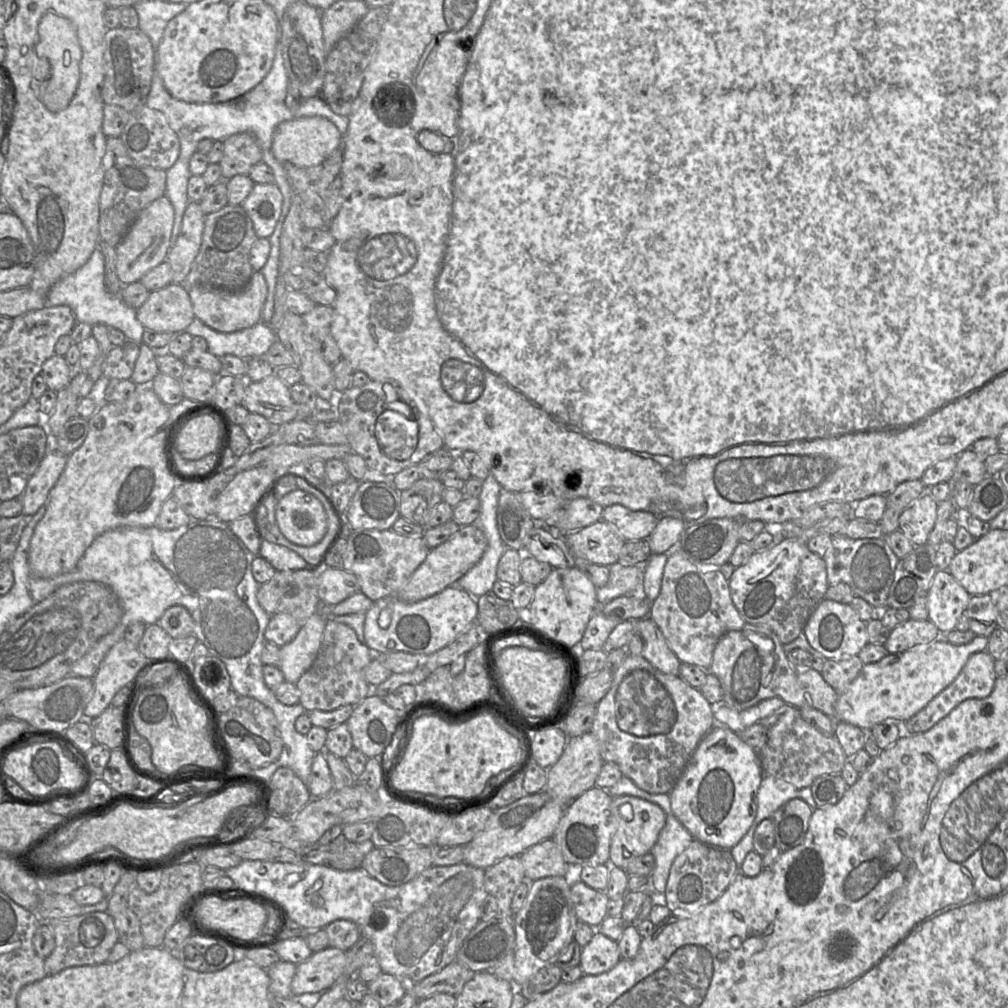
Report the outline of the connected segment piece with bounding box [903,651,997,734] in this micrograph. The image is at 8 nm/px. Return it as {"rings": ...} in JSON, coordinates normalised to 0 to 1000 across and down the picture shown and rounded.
{"rings":[[[979,646],[964,649],[948,674],[915,704],[898,716],[896,728],[918,726],[939,710],[953,696],[964,692],[980,691],[985,686],[989,674],[986,657],[987,655]]]}

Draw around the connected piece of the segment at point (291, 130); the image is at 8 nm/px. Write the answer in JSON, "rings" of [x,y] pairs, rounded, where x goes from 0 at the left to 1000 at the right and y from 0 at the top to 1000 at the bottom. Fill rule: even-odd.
{"rings":[[[318,115],[290,116],[279,121],[272,130],[270,152],[280,163],[310,166],[317,163],[335,147],[340,148],[340,134],[324,117]]]}

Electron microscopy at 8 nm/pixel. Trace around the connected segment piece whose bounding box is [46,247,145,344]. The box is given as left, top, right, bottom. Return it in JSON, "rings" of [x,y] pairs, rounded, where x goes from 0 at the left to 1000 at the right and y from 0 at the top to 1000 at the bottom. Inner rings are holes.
{"rings":[[[98,245],[92,249],[88,258],[80,266],[60,277],[49,288],[46,304],[58,303],[68,304],[74,313],[75,320],[103,321],[107,325],[120,327],[128,338],[142,340],[144,325],[136,316],[136,307],[128,305],[118,292],[109,291],[104,283],[104,260]]]}

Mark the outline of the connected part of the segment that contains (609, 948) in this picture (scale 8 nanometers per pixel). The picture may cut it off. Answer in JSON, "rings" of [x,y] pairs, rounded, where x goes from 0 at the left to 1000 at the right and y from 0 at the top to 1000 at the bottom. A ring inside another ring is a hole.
{"rings":[[[591,923],[585,935],[577,939],[575,959],[581,967],[606,962],[616,951],[613,935]]]}

